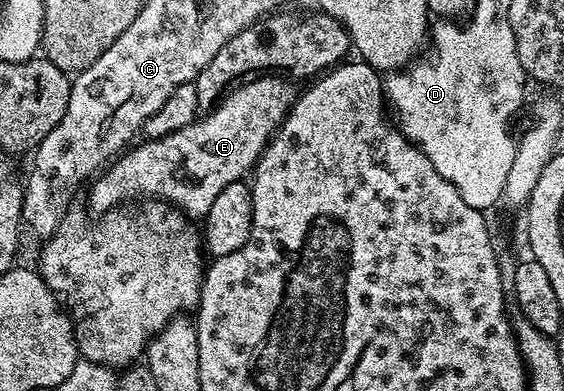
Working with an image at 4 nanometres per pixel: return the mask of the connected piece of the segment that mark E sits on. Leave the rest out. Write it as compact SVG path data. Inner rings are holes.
M278 76L255 78L252 82L232 90L214 110L206 116L196 117L195 121L185 128L169 136L147 138L140 146L132 145L126 152L120 153L90 183L92 186L91 195L87 198L88 204L96 210L96 215L102 216L108 210L127 204L123 202L129 201L130 198L139 198L138 200L148 198L162 200L182 210L192 219L202 219L203 215L209 212L209 204L217 200L217 195L220 194L221 188L225 188L225 184L242 182L254 171L255 163L263 154L263 149L275 137L276 132L279 131L279 125L285 121L291 112L291 107L295 105L297 97L295 86L294 81Z

